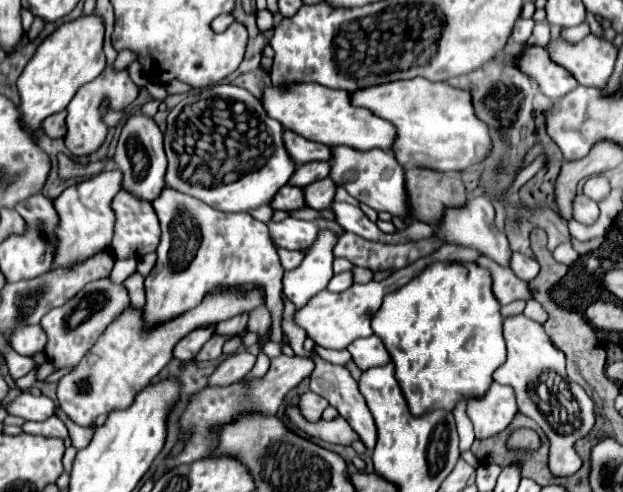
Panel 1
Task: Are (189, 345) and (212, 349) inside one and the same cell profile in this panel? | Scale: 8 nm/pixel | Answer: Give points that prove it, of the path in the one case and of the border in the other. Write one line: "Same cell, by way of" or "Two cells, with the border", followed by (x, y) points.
Two cells, with the border (193, 361), (202, 349), (202, 346), (216, 333)

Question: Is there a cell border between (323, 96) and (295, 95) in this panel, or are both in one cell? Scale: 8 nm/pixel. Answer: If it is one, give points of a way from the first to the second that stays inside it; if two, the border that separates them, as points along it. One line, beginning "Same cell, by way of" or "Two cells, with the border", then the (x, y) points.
Same cell, by way of (309, 97)

